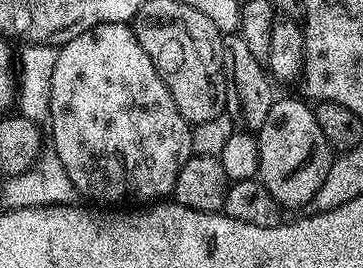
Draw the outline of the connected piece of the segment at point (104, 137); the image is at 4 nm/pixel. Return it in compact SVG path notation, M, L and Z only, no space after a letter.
M130 23L96 25L80 33L80 37L72 37L72 41L62 44L56 52L55 68L52 72L51 125L48 128L48 135L54 138L52 151L58 155L61 164L64 165L64 170L72 179L72 185L78 190L79 196L87 195L90 198L87 200L98 205L149 205L155 201L165 200L173 192L176 177L180 177L180 169L194 154L191 124L186 123L184 117L180 117L180 109L176 109L176 101L172 101L172 93L168 93L168 85L164 85L160 73L156 73L156 65L152 65L140 41L136 41L133 26Z

